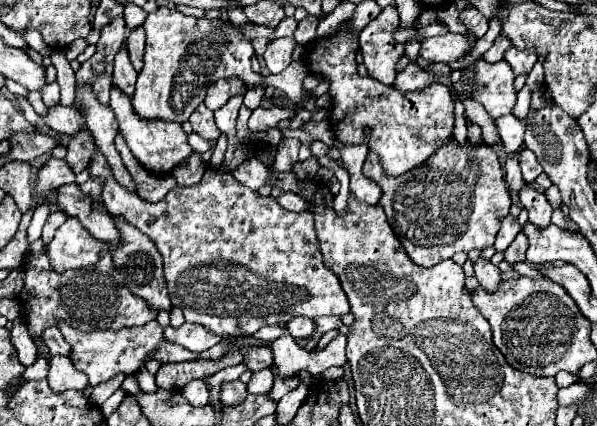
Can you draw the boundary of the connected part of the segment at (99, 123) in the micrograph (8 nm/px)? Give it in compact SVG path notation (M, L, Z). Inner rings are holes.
M82 88L82 90L76 90L76 106L78 108L86 108L86 126L90 128L94 140L96 140L96 146L100 148L100 152L106 156L110 168L112 168L112 174L114 178L130 188L134 192L134 180L130 180L130 172L126 172L126 166L122 164L120 156L118 156L118 150L114 148L114 136L118 134L118 122L116 122L116 116L112 112L112 108L108 106L102 106L98 100L94 100L94 92L90 92L90 88Z

